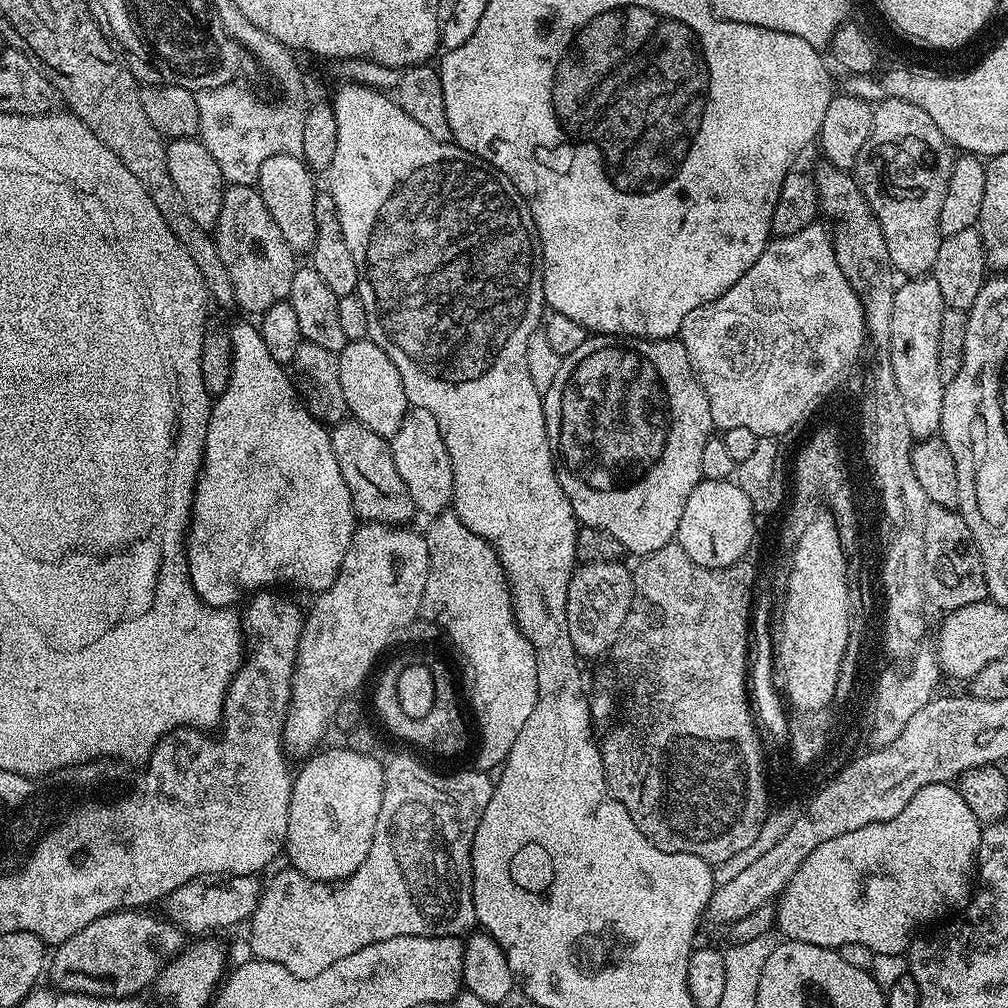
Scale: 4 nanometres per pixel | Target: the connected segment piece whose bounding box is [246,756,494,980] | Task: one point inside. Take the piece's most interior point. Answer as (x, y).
(417, 880)

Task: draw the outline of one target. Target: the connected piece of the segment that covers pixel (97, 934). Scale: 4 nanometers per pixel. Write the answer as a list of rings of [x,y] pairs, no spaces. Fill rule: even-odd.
[[[121,910],[119,912],[107,912],[102,918],[98,918],[94,922],[90,922],[90,926],[86,926],[82,930],[78,930],[78,934],[74,934],[74,938],[66,938],[66,942],[55,945],[53,954],[50,956],[50,963],[47,965],[46,972],[52,980],[51,987],[62,992],[77,992],[78,994],[86,994],[87,996],[105,996],[106,998],[114,998],[122,1000],[125,998],[136,998],[141,995],[143,988],[151,989],[156,983],[156,979],[160,976],[160,971],[164,969],[164,965],[168,964],[177,956],[179,952],[184,951],[186,947],[186,934],[177,924],[173,924],[171,920],[163,915],[151,916],[148,910]]]

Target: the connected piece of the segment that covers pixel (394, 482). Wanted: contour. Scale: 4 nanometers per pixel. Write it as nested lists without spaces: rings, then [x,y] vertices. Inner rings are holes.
[[[351,418],[335,425],[330,435],[334,458],[338,458],[338,470],[342,470],[342,478],[346,478],[357,517],[374,524],[407,525],[411,521],[408,519],[415,517],[417,511],[410,498],[410,490],[406,490],[406,482],[402,482],[402,474],[398,474],[394,464],[391,443]]]

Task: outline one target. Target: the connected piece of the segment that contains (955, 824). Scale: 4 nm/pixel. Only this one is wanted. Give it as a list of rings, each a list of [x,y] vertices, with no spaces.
[[[951,783],[922,786],[922,790],[910,798],[902,814],[822,842],[822,846],[802,862],[775,901],[776,928],[781,937],[833,950],[846,946],[846,942],[862,942],[862,946],[870,946],[878,955],[907,953],[914,939],[912,931],[916,928],[916,920],[924,924],[934,919],[944,904],[956,908],[969,899],[981,831],[981,822],[974,810],[966,806],[959,787]]]

